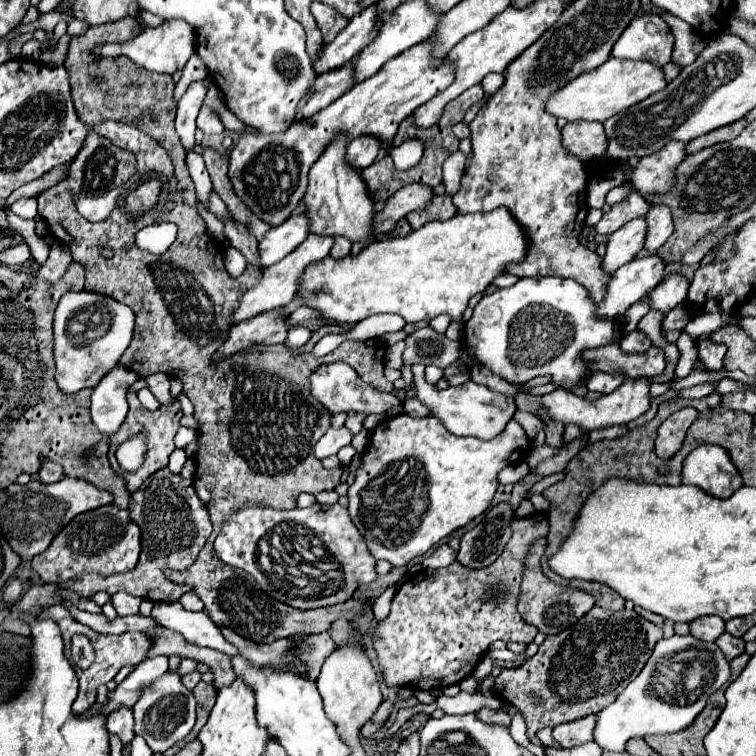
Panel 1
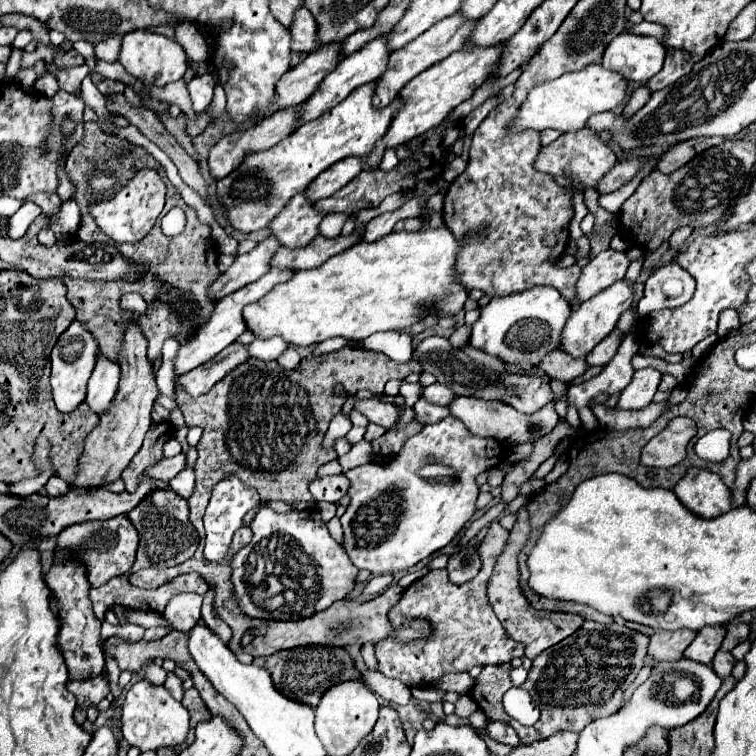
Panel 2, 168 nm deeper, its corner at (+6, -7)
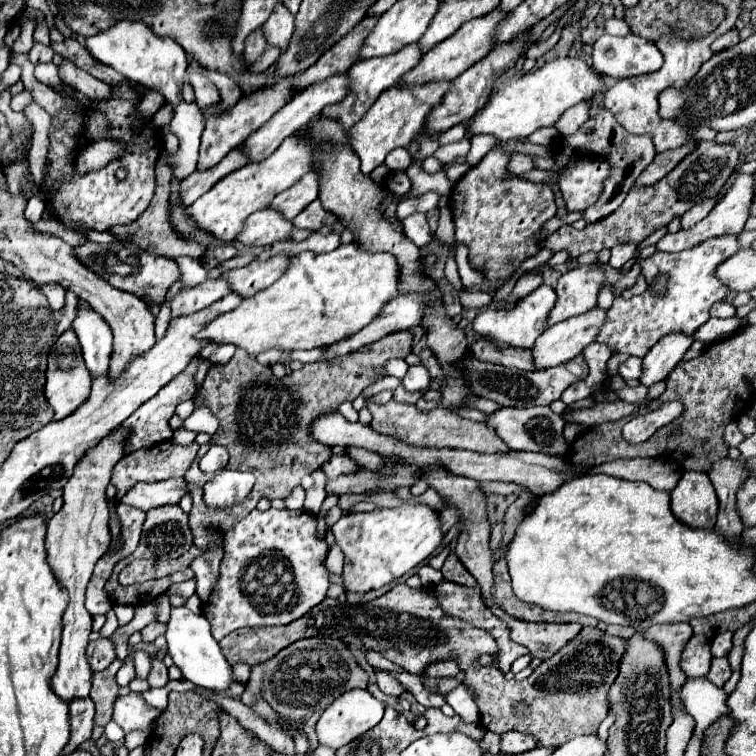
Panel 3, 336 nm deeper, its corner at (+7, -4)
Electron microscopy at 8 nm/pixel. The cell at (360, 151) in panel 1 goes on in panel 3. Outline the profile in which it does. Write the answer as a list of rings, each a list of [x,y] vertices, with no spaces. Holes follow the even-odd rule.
[[[318,171],[306,173],[296,185],[292,185],[292,189],[286,189],[284,193],[280,193],[280,197],[276,197],[276,201],[272,201],[270,207],[280,209],[284,217],[292,221],[304,207],[308,207],[314,199],[318,199],[320,177],[322,175]]]

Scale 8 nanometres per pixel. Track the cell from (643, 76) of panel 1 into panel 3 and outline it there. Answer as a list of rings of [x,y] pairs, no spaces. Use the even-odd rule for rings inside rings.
[[[578,57],[554,59],[530,75],[512,77],[500,83],[492,93],[492,97],[488,99],[488,103],[472,119],[470,129],[476,135],[490,133],[500,141],[526,139],[536,129],[552,127],[570,107],[582,101],[592,101],[592,97],[602,91],[602,87],[604,87],[604,75],[588,67],[586,61]]]

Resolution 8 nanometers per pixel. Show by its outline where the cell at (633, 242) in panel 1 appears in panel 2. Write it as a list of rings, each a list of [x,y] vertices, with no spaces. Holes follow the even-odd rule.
[[[611,248],[597,254],[583,270],[577,280],[577,304],[589,300],[597,292],[609,288],[625,276],[629,268],[629,258],[623,252],[613,252]]]

